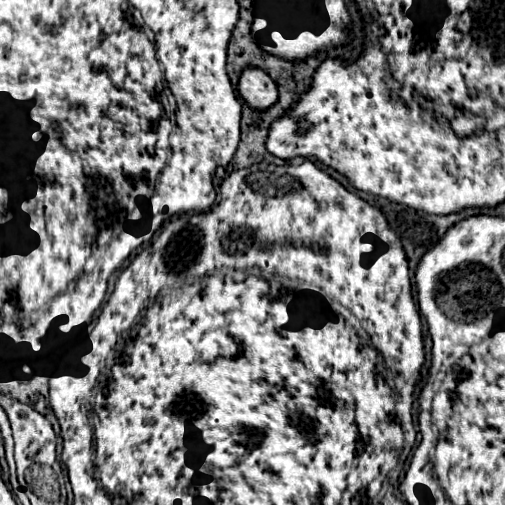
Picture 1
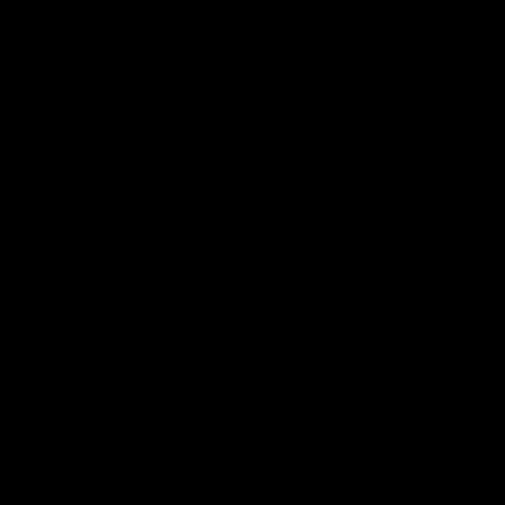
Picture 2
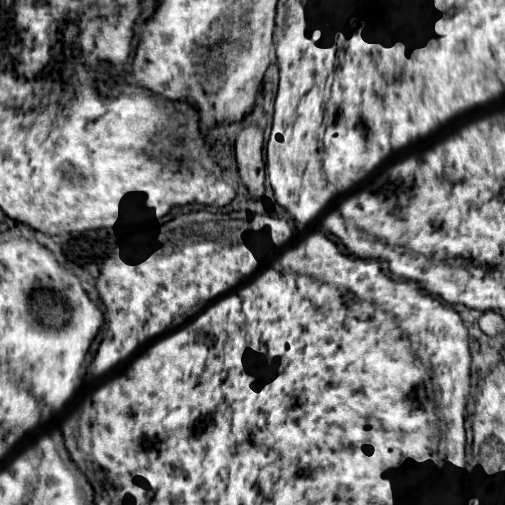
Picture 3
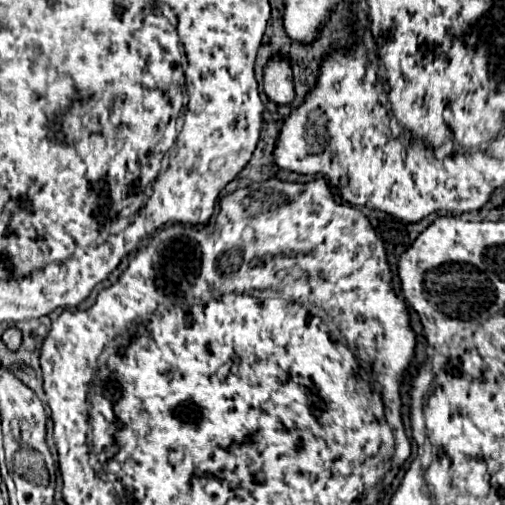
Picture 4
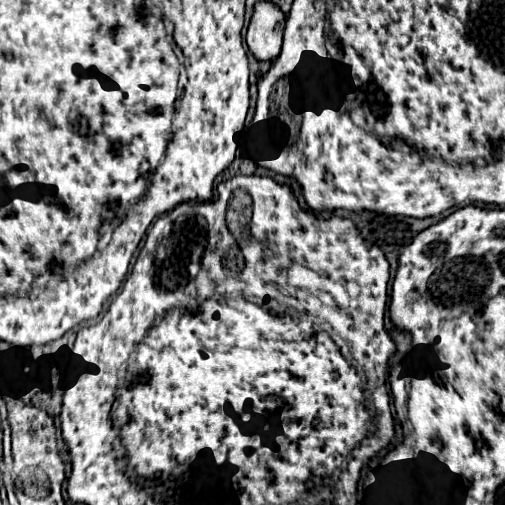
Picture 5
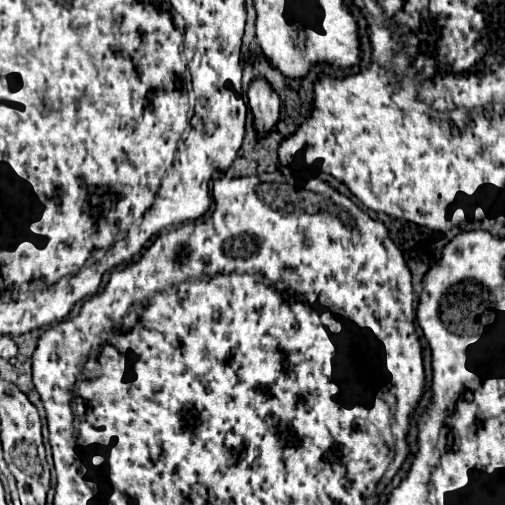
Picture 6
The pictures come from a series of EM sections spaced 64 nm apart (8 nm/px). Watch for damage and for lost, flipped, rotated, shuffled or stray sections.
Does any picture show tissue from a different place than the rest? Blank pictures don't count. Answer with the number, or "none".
none

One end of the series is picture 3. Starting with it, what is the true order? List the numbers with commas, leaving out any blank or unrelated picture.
3, 6, 1, 4, 5

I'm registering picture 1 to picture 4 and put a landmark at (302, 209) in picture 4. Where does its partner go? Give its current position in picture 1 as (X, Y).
(295, 193)

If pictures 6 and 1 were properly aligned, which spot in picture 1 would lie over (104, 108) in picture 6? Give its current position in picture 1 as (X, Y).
(94, 115)

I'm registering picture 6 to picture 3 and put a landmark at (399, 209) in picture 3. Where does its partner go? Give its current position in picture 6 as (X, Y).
(99, 220)

